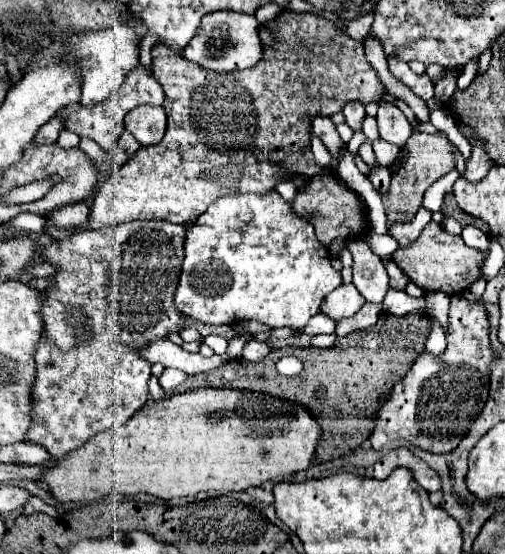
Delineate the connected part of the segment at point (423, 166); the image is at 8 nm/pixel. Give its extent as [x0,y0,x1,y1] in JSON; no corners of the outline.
[383,133,455,223]

